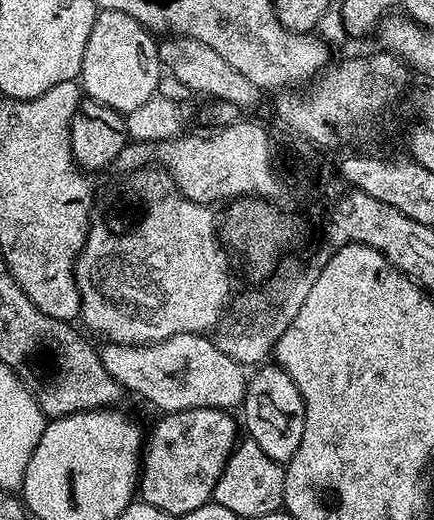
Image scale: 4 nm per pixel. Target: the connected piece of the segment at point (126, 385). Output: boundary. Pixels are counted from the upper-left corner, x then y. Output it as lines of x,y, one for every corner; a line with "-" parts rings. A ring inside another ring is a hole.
206,333
179,334
143,345
108,341
105,348
98,351
99,359
101,364
105,364
105,372
109,372
109,376
113,376
113,380
117,380
117,384
121,384
124,391
131,393
132,390
133,393
140,394
149,405
156,406
159,412
172,414
202,406
234,411
243,405
248,375
237,360
229,358
222,345
214,346
207,337

